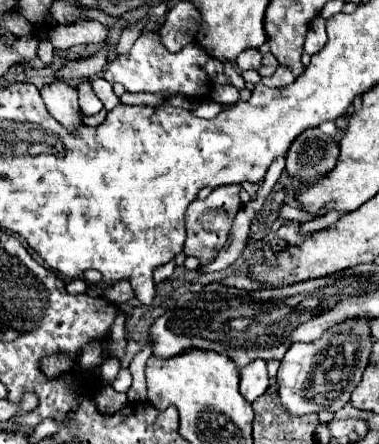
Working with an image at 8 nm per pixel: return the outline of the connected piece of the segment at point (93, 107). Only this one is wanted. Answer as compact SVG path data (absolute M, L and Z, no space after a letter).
M82 81L78 83L78 95L80 95L80 109L82 109L82 115L94 115L102 109L102 101L96 97L96 93L92 91L90 83L88 81Z

